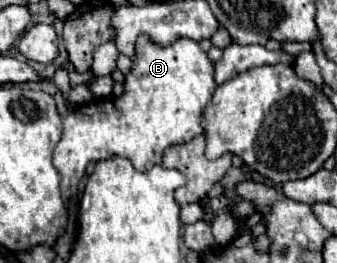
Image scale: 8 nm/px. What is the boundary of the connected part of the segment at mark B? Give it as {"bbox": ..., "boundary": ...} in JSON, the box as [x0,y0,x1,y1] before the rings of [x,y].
{"bbox":[54,35,216,201],"boundary":[[[140,35],[136,41],[134,63],[132,71],[124,77],[124,91],[120,97],[96,99],[80,109],[80,113],[74,113],[72,109],[62,119],[64,131],[54,149],[54,167],[62,177],[60,191],[64,201],[76,195],[78,181],[88,163],[126,157],[136,171],[144,173],[162,163],[162,155],[168,147],[188,143],[202,133],[202,109],[216,89],[214,67],[206,51],[188,37],[180,37],[170,45],[158,45],[150,37]]]}

